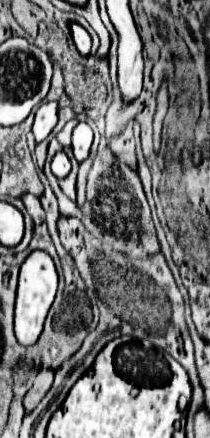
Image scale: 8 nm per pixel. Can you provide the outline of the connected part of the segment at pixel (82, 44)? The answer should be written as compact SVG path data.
M70 23L70 31L72 31L72 37L74 37L74 43L76 43L78 51L82 55L90 53L90 35L88 35L88 31L80 23Z

